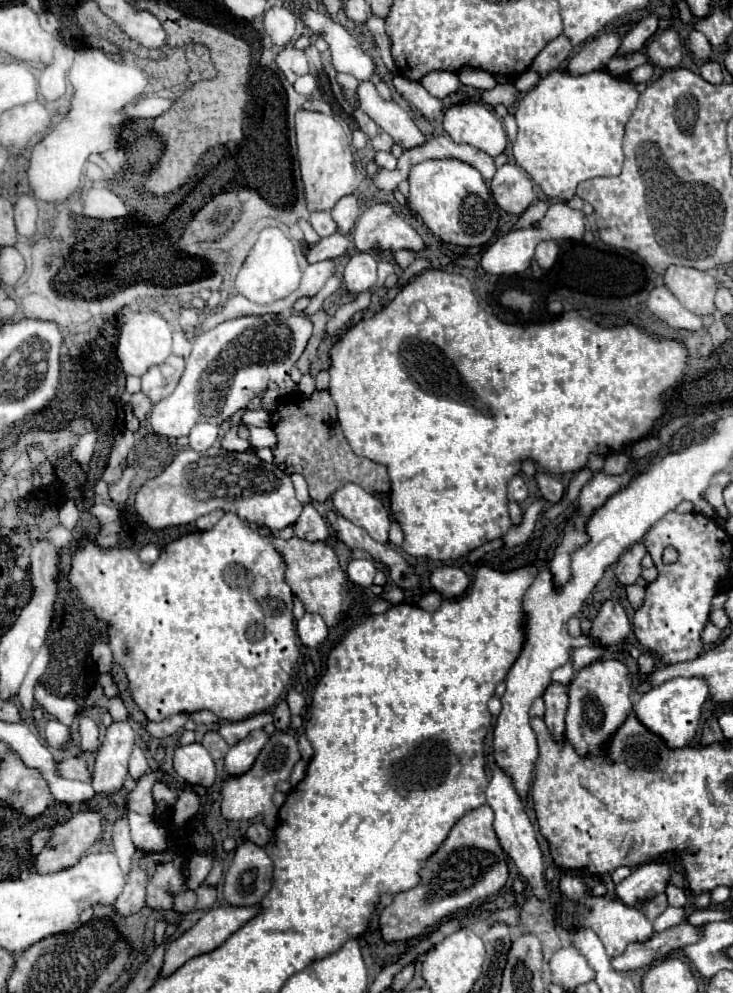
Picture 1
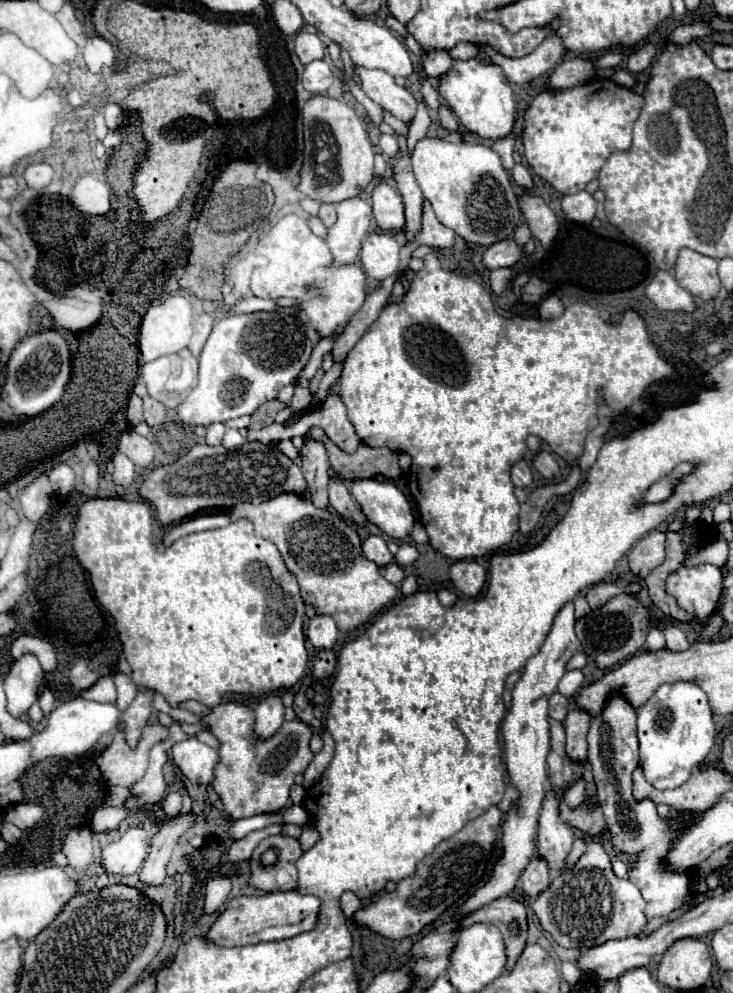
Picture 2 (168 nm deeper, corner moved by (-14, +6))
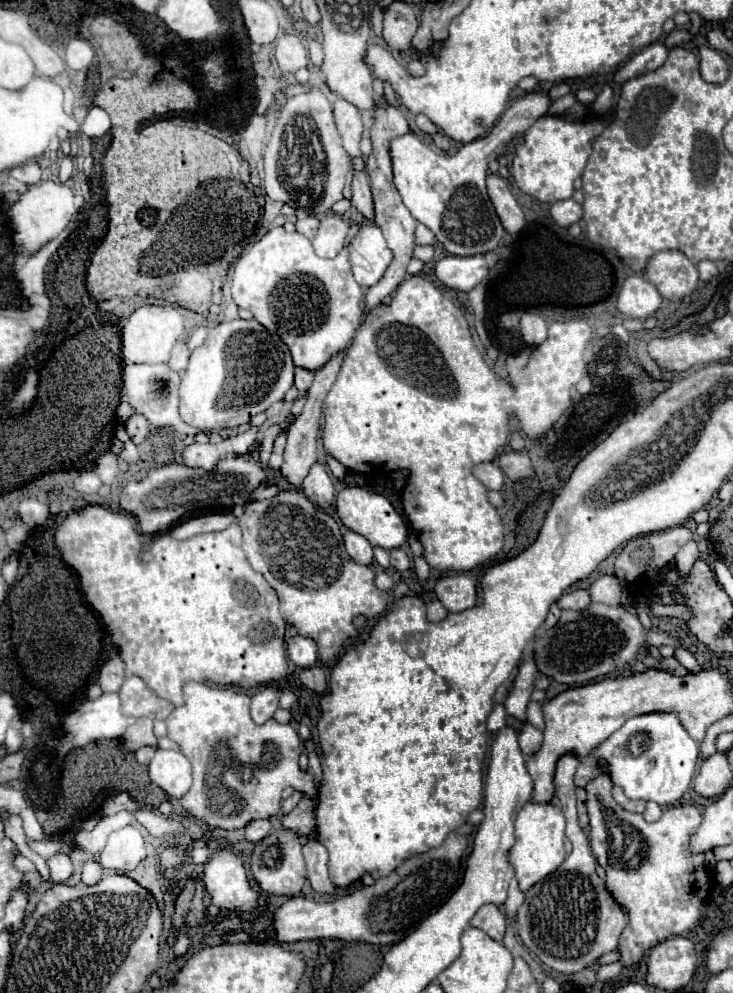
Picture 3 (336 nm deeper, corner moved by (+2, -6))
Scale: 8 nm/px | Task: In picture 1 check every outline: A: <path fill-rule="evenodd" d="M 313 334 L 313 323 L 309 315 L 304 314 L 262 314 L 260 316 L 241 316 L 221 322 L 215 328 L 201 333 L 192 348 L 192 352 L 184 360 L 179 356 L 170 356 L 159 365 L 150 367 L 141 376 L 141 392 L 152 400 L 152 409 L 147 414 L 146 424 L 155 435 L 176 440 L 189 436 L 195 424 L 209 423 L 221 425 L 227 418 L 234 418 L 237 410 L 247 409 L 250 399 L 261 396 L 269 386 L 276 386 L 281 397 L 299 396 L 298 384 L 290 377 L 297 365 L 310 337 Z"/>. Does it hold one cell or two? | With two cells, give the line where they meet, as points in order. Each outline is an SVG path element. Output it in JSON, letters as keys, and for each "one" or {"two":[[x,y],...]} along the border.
{"A":{"two":[[184,370],[173,390],[166,397],[153,403]]}}

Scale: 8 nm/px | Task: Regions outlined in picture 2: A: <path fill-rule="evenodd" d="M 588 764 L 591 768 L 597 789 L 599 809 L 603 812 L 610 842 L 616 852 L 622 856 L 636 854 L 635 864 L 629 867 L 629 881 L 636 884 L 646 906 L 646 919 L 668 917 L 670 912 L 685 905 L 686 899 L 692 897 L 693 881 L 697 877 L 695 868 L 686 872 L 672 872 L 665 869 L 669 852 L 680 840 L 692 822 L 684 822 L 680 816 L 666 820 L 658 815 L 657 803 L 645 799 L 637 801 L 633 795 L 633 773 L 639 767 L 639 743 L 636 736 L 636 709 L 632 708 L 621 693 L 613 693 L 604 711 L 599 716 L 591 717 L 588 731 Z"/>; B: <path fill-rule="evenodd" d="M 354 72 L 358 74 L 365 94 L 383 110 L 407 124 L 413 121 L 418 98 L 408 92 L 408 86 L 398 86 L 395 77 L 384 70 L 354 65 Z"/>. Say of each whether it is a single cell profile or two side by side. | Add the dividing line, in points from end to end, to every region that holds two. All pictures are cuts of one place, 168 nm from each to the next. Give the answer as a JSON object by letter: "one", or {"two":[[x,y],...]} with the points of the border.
{"A":"one","B":"one"}

